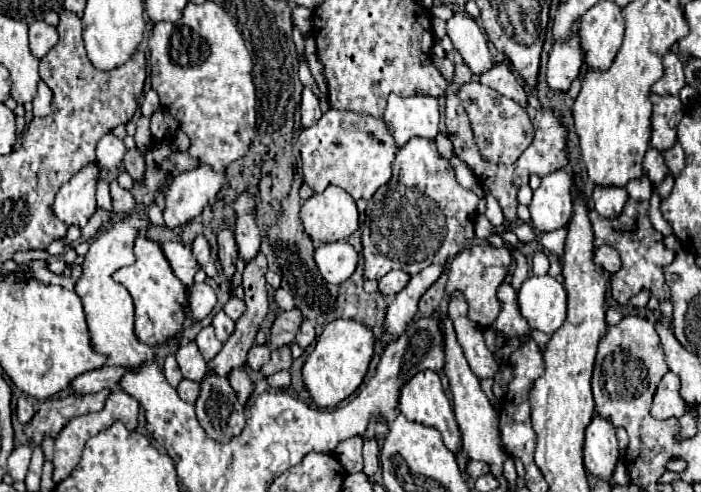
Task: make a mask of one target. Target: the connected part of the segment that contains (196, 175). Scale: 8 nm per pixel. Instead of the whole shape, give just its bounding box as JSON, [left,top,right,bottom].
[166,165,228,227]

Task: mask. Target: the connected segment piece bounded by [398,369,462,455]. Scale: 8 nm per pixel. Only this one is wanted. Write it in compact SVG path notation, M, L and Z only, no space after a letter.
M430 369L420 371L418 375L414 375L414 379L410 379L410 383L406 383L406 387L402 387L398 409L410 421L418 421L418 423L436 427L444 437L444 445L454 455L458 455L462 451L462 435L460 435L460 429L458 429L458 423L454 419L454 409L452 409L450 399L446 397L446 393L444 393L444 389L440 385L440 377L434 371L430 371Z

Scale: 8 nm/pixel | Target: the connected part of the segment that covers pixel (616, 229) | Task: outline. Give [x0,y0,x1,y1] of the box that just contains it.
[590,199,674,305]

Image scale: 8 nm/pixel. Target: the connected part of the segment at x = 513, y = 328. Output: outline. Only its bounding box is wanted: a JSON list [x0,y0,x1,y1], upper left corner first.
[492,283,530,337]

